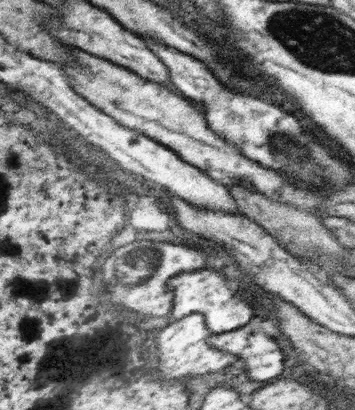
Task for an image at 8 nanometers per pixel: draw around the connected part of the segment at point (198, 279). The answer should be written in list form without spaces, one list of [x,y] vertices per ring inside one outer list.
[[[213,269],[183,271],[168,280],[167,288],[173,295],[172,317],[168,317],[167,322],[182,319],[191,313],[200,313],[210,333],[223,334],[248,324],[254,317],[254,309],[250,304],[232,296],[235,292],[233,283]]]

